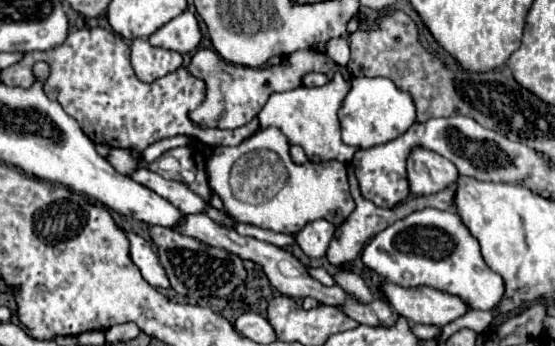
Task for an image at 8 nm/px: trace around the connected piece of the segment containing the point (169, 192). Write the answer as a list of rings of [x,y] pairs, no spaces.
[[[146,167],[134,171],[134,173],[132,173],[132,179],[138,181],[138,183],[142,183],[144,187],[152,189],[152,191],[158,193],[160,197],[168,199],[174,207],[182,209],[182,213],[186,213],[186,215],[206,213],[208,203],[206,203],[198,193],[194,193],[186,183],[182,183],[182,181],[164,179],[162,175],[152,173],[152,171],[146,169]]]

